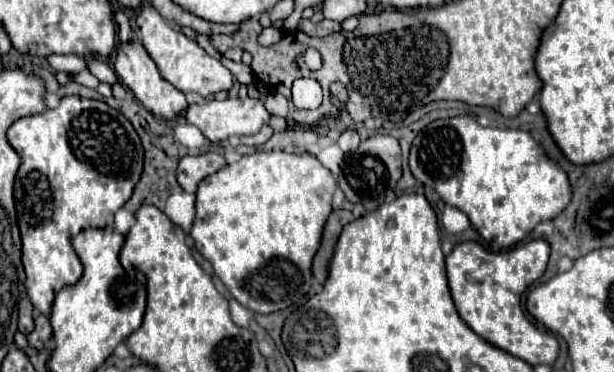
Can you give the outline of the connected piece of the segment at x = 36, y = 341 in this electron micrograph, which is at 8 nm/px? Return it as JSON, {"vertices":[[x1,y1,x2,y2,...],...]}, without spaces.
{"vertices":[[35,314,35,330,31,334,27,334,27,340,29,340,29,346,41,350,45,346,45,342,51,338,51,324,49,324,49,318,43,316,43,314]]}

